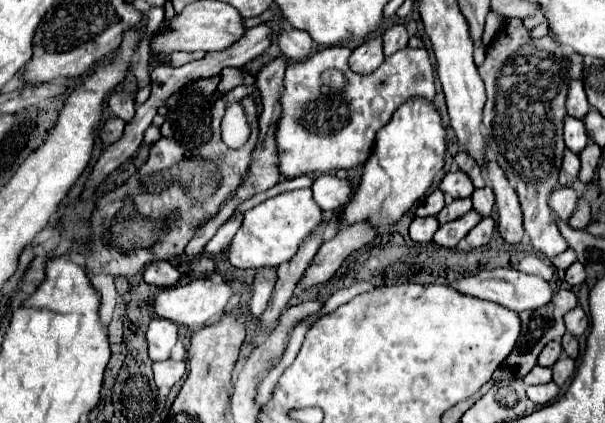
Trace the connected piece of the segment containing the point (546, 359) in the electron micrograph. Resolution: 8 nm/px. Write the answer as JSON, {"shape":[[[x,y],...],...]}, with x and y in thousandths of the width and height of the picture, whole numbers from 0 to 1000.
{"shape":[[[912,806],[912,811],[906,811],[906,816],[896,825],[896,835],[893,835],[893,844],[889,844],[889,863],[896,863],[896,868],[912,868],[926,844],[929,844],[929,816],[926,816],[922,806]]]}

